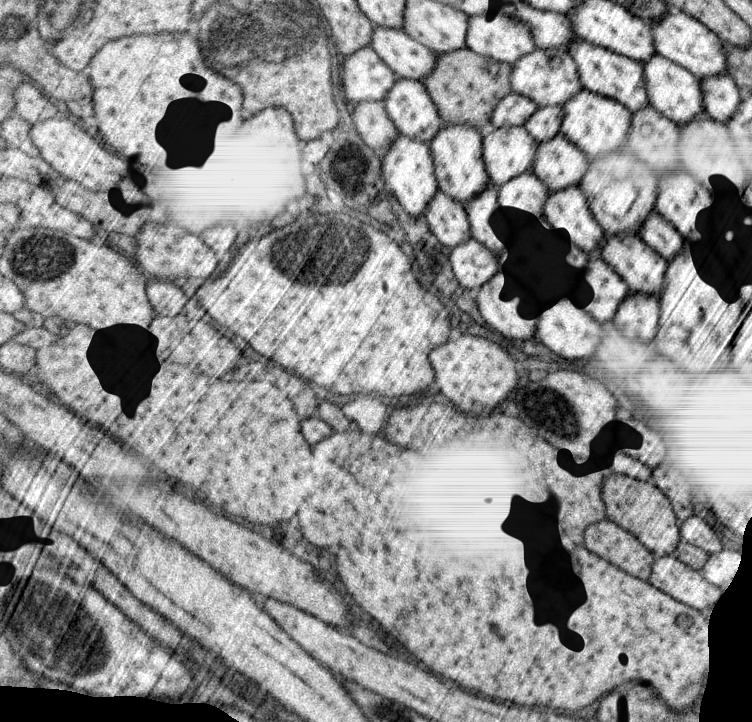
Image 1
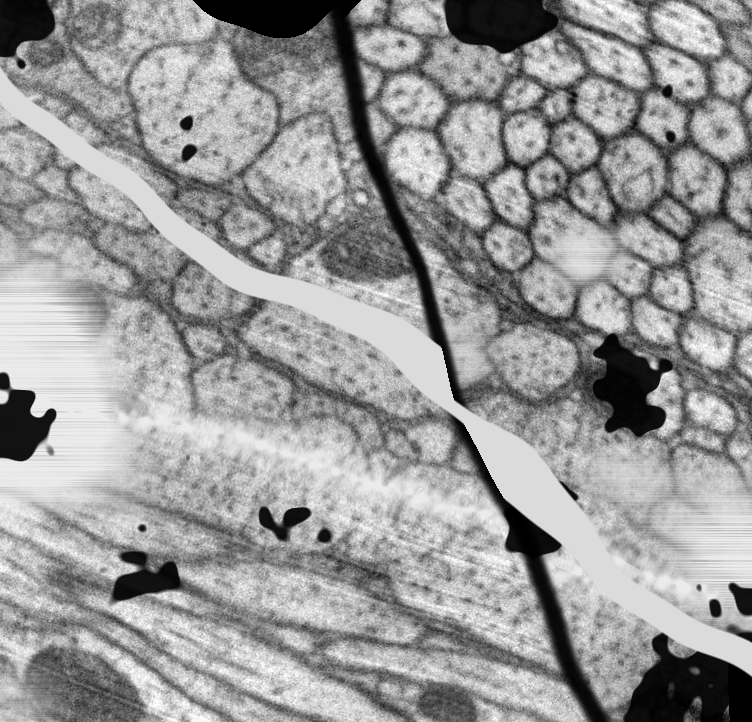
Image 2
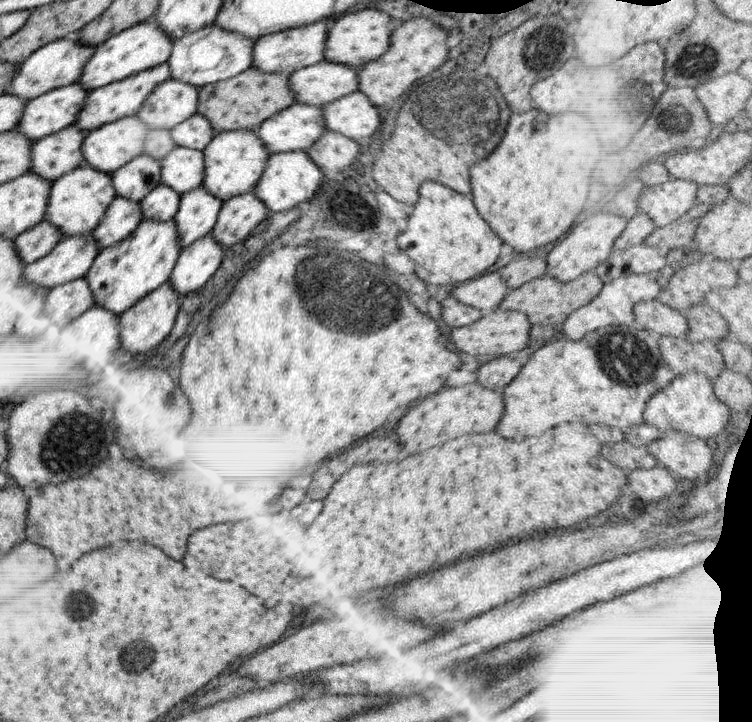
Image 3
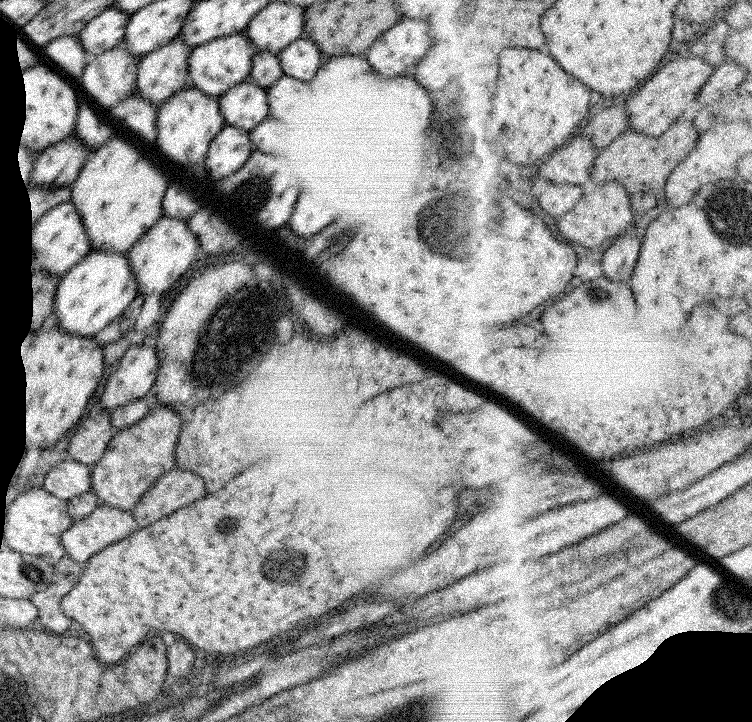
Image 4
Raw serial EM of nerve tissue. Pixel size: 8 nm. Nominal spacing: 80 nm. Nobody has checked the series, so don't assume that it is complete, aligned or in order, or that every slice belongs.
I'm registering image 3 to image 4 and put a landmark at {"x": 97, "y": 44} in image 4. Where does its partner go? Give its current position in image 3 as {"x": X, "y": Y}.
{"x": 1, "y": 119}

